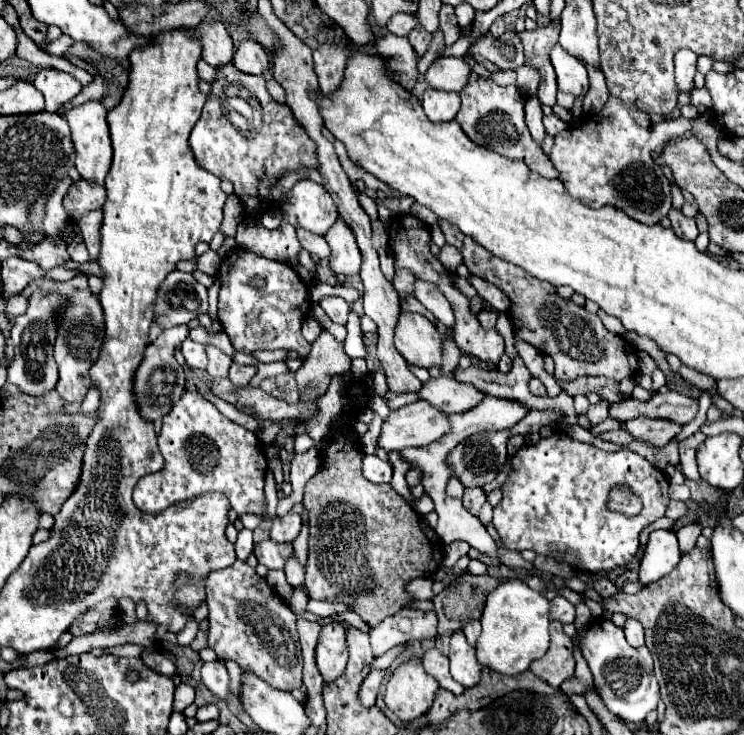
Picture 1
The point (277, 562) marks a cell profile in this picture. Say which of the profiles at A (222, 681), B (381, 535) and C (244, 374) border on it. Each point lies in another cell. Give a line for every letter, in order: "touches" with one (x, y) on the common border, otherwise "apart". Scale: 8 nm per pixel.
A: apart
B: apart
C: apart

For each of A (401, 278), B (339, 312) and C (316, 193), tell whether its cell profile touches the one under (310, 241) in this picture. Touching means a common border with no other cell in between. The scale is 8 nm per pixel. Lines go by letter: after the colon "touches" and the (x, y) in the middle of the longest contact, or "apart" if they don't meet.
A: apart
B: apart
C: touches (310, 231)

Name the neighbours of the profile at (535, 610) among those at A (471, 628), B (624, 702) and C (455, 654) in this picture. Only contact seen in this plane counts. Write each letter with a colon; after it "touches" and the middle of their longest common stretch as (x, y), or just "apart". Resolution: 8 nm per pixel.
A: touches (479, 634)
B: apart
C: touches (477, 657)

